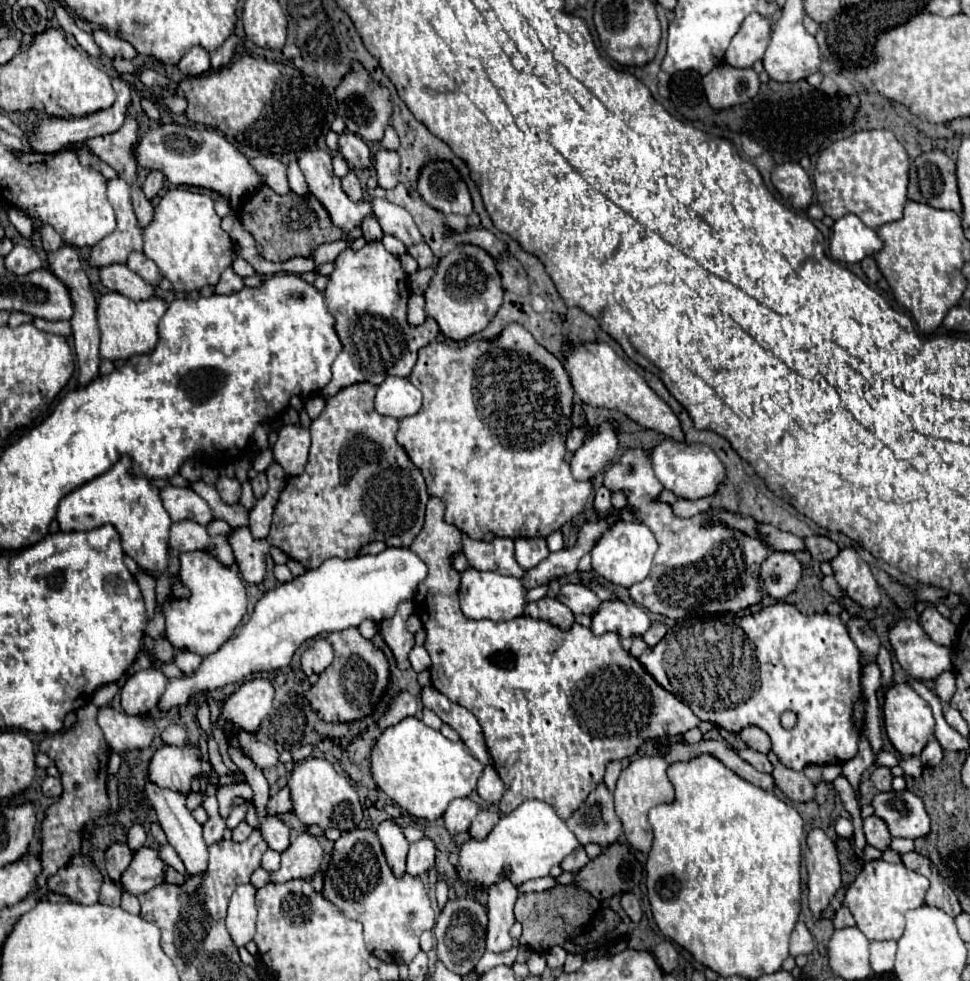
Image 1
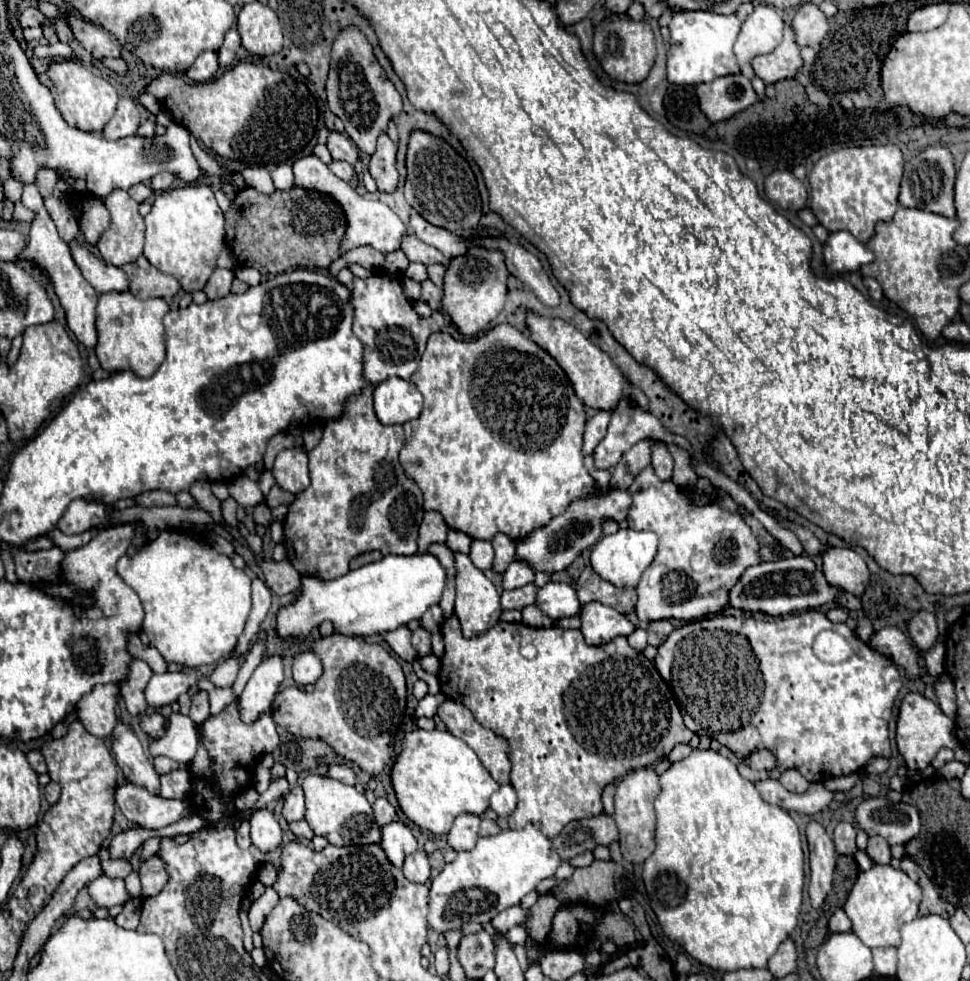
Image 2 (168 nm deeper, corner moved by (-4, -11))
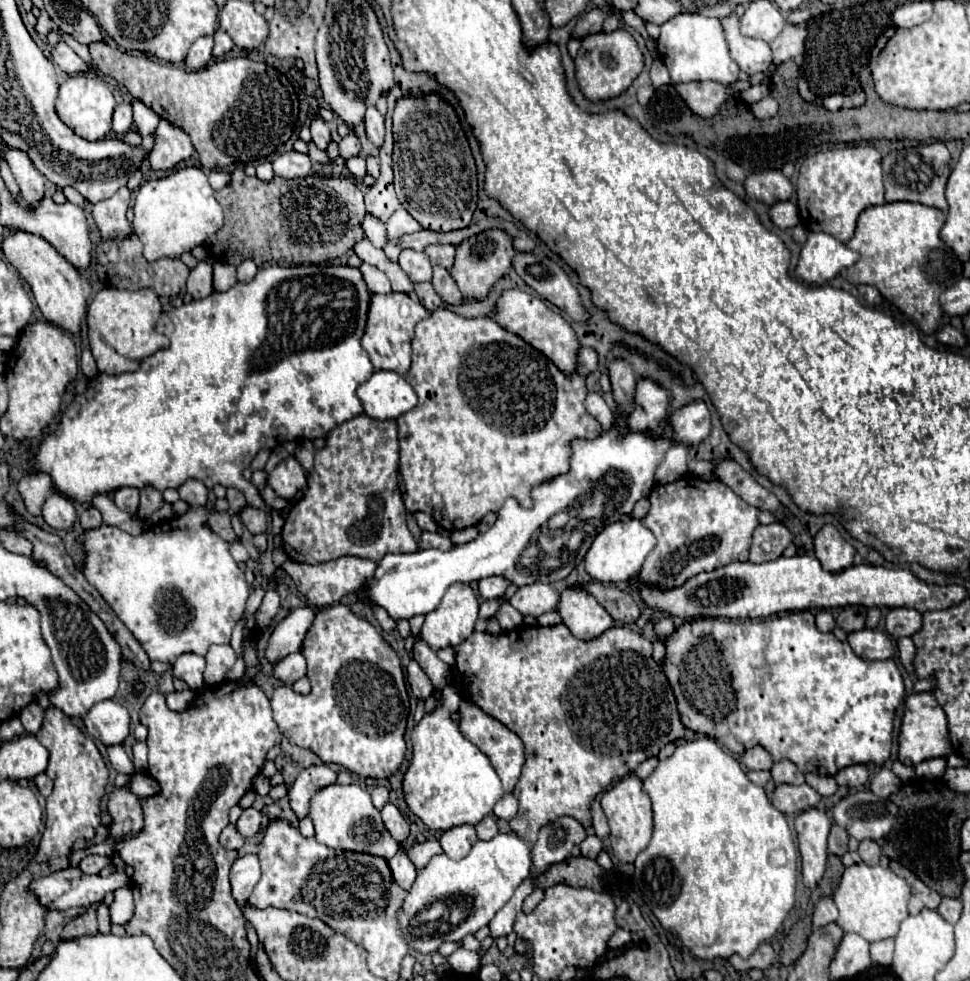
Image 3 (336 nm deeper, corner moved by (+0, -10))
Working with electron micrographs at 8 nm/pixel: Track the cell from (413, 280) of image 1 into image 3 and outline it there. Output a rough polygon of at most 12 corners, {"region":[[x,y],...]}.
{"region":[[431,282],[415,284],[415,294],[427,310],[443,304]]}

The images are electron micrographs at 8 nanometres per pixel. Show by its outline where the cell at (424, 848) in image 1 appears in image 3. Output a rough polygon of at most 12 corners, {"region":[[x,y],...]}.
{"region":[[403,852],[389,860],[393,880],[409,890],[417,870]]}

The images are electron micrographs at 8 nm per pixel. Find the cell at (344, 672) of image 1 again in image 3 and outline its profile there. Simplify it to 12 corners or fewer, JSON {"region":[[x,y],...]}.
{"region":[[337,604],[301,654],[311,692],[275,688],[291,744],[363,778],[407,754],[391,644]]}

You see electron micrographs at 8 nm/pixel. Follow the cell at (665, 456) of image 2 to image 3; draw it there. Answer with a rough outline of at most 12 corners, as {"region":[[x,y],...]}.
{"region":[[637,378],[629,428],[663,432],[671,392]]}

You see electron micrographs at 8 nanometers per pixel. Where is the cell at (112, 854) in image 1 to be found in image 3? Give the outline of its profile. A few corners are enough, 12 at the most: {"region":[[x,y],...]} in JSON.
{"region":[[115,786],[107,810],[113,816],[109,838],[74,850],[70,866],[84,856],[113,856],[115,842],[143,828],[139,798],[127,786]]}

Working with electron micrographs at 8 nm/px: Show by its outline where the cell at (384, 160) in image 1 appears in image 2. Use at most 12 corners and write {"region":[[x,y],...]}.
{"region":[[379,137],[369,173],[379,191],[393,193],[399,183],[397,145]]}

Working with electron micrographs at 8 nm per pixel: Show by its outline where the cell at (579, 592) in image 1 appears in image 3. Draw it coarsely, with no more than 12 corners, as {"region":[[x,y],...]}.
{"region":[[543,582],[521,586],[511,606],[541,616],[557,608],[559,594]]}

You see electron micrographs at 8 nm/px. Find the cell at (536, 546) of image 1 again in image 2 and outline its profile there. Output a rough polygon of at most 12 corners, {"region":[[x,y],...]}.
{"region":[[513,561],[503,587],[517,589],[535,579],[527,561]]}

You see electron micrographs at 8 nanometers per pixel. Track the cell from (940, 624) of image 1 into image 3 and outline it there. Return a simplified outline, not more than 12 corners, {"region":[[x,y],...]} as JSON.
{"region":[[891,608],[885,618],[893,638],[913,636],[921,614],[913,608]]}

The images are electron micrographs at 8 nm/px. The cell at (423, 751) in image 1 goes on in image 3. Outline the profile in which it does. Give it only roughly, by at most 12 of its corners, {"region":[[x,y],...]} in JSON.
{"region":[[459,688],[411,734],[403,778],[429,830],[475,826],[503,796],[453,720]]}

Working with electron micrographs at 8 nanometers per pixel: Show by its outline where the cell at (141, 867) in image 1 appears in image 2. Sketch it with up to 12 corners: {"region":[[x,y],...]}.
{"region":[[99,875],[89,895],[99,907],[125,905],[131,893],[123,879]]}

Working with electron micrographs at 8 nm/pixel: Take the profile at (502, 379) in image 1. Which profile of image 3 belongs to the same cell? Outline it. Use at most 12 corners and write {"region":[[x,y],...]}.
{"region":[[493,318],[415,326],[405,508],[445,530],[567,472],[601,424]]}

